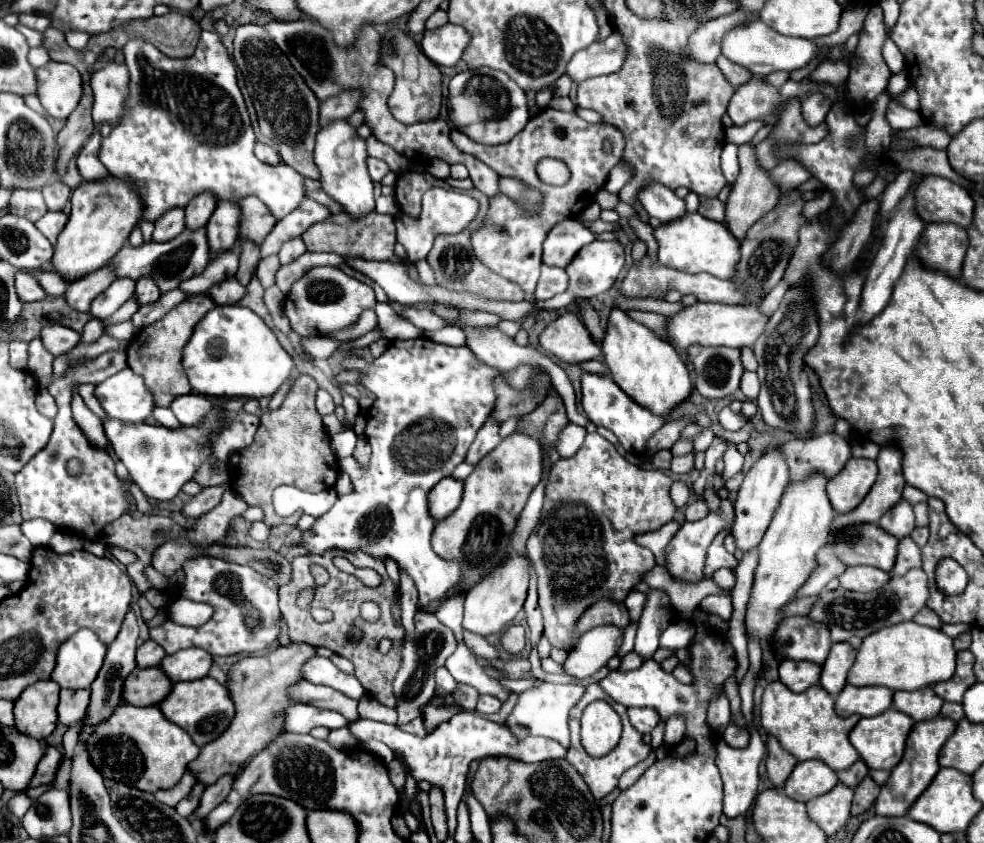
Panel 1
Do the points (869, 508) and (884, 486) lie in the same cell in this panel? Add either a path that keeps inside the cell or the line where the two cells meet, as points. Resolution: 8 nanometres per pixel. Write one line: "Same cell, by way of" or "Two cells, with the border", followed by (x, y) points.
Same cell, by way of (879, 499)

